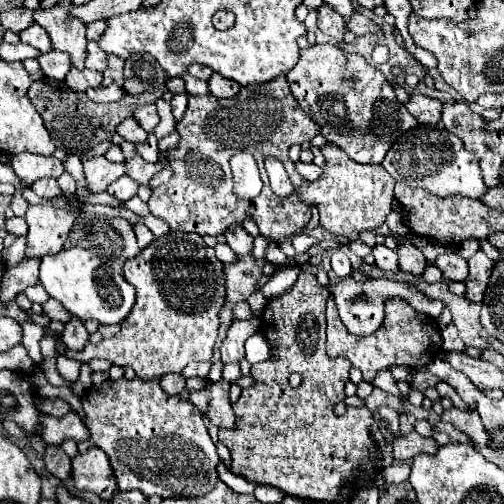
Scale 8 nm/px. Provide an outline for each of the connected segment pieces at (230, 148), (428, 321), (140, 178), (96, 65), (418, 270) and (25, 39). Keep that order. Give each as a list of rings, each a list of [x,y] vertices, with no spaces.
[[[280,75],[280,79],[272,79],[272,83],[264,83],[264,87],[242,87],[232,99],[190,95],[188,109],[182,121],[176,125],[176,131],[182,139],[176,149],[170,149],[174,175],[168,185],[160,185],[152,193],[148,201],[152,215],[164,219],[170,229],[178,229],[184,233],[194,231],[198,235],[214,237],[222,235],[232,225],[240,225],[246,215],[256,221],[264,237],[270,237],[276,243],[302,233],[302,229],[310,221],[312,205],[300,201],[296,193],[288,199],[278,199],[272,193],[268,179],[262,179],[264,189],[256,199],[238,199],[232,191],[232,173],[228,165],[230,157],[238,151],[252,153],[258,167],[262,167],[262,161],[266,157],[276,157],[284,163],[294,189],[304,183],[304,179],[296,171],[296,165],[288,159],[288,149],[294,143],[304,143],[320,135],[320,127],[316,127],[316,121],[304,115],[300,107],[296,107],[296,99],[292,99],[292,93],[288,91],[286,75]]]
[[[330,295],[328,305],[326,305],[326,319],[328,319],[326,351],[328,351],[328,357],[350,359],[350,363],[362,371],[364,381],[372,381],[380,369],[388,369],[388,367],[396,367],[396,365],[404,365],[410,369],[422,369],[432,359],[436,359],[436,355],[442,349],[442,337],[440,327],[432,317],[428,317],[428,315],[422,317],[422,313],[412,309],[408,301],[398,299],[398,297],[388,299],[388,303],[384,305],[384,313],[386,313],[384,323],[376,333],[372,333],[370,337],[356,337],[346,331],[344,323],[340,321],[340,315],[336,311],[334,299]]]
[[[135,155],[124,161],[127,165],[126,174],[138,183],[150,183],[152,177],[162,171],[162,167],[160,167],[160,163],[149,163],[141,158],[139,155]]]
[[[88,41],[86,69],[92,69],[92,71],[104,71],[106,69],[106,55],[104,55],[104,51],[100,51],[98,41]]]
[[[400,239],[398,241],[398,247],[396,247],[396,253],[398,253],[398,267],[402,271],[422,275],[424,265],[426,265],[426,259],[424,259],[424,255],[422,255],[422,251],[418,247],[414,247],[406,239]]]
[[[38,23],[30,25],[28,29],[24,29],[24,31],[20,33],[20,41],[22,41],[22,43],[28,43],[28,45],[32,45],[32,47],[36,47],[36,49],[40,49],[42,53],[48,53],[48,51],[54,49],[54,47],[52,47],[52,41],[48,39],[48,33],[46,33],[44,27],[40,27]]]

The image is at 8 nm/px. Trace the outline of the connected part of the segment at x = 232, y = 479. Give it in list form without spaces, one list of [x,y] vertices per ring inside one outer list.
[[[220,461],[218,471],[220,471],[220,479],[222,479],[222,481],[232,489],[232,491],[236,491],[236,493],[248,493],[248,495],[252,495],[252,493],[254,493],[256,485],[254,485],[254,483],[250,483],[250,481],[246,481],[246,479],[242,479],[242,477],[232,475],[232,473],[226,469],[224,461]]]

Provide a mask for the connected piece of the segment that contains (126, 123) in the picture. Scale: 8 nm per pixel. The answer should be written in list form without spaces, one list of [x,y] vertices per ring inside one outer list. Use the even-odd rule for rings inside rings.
[[[134,117],[124,119],[124,121],[116,127],[116,133],[122,135],[122,137],[124,137],[126,141],[130,141],[130,143],[144,143],[144,139],[148,137],[148,133],[136,123]]]

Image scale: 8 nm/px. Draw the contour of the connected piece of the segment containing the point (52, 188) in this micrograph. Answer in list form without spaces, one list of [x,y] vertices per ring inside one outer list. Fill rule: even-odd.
[[[38,179],[36,183],[32,183],[30,189],[38,197],[44,197],[44,199],[52,199],[52,197],[60,195],[60,187],[58,187],[58,181],[56,179]]]

